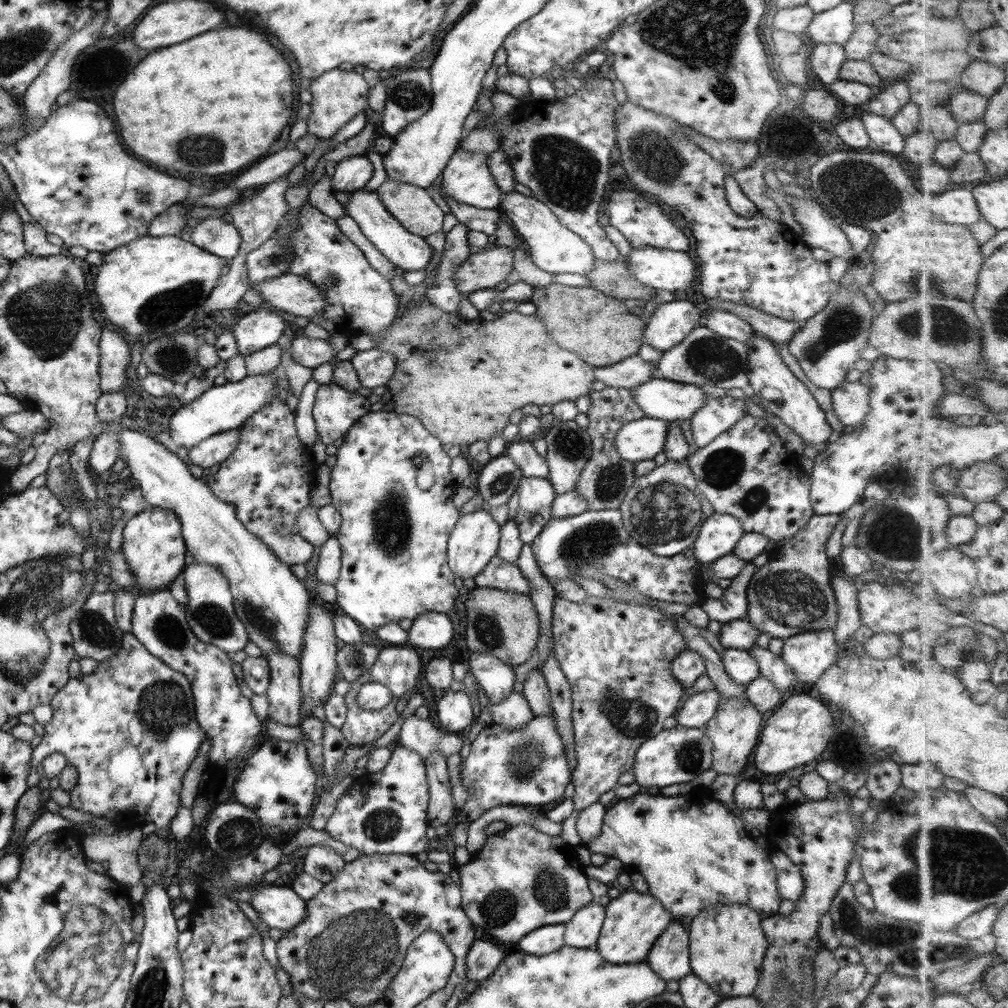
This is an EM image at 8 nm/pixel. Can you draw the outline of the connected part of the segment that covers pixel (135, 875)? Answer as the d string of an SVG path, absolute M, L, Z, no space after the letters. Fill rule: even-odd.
M140 828L117 830L111 834L81 835L81 853L87 861L107 862L106 877L122 887L129 888L145 881L144 871L137 865L137 848L143 834Z

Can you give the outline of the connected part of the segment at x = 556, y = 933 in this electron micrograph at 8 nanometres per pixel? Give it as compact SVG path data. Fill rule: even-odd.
M564 924L543 925L520 938L513 949L531 956L543 956L564 945L563 935Z

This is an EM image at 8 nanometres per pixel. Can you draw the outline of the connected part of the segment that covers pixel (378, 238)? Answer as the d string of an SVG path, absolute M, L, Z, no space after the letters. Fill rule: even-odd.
M365 189L353 191L342 207L344 215L352 218L363 236L395 267L399 267L405 272L425 269L433 250L425 243L424 238L415 236L401 228L401 225L387 212L374 191Z

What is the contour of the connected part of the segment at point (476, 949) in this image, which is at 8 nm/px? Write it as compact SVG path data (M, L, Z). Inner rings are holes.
M484 936L473 939L465 958L465 979L469 982L481 983L495 971L506 954L501 950L500 944Z

